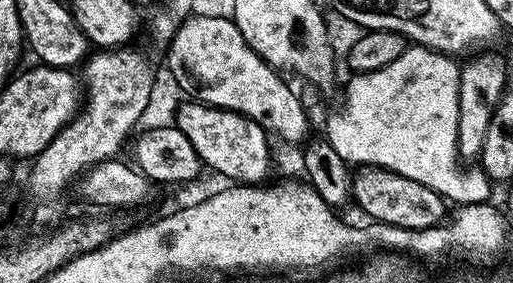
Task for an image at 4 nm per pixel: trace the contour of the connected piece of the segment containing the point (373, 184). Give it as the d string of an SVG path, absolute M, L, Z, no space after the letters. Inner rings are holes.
M378 166L360 167L352 175L351 193L354 205L363 208L376 222L387 223L393 227L427 230L440 225L446 219L444 216L447 204L442 195L417 180Z

